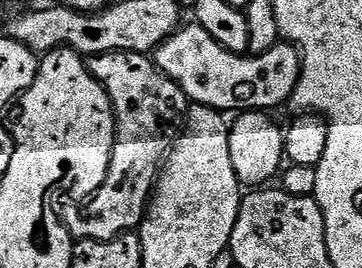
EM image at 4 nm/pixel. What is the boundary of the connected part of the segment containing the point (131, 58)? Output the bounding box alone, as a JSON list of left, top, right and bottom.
[66,54,190,242]

